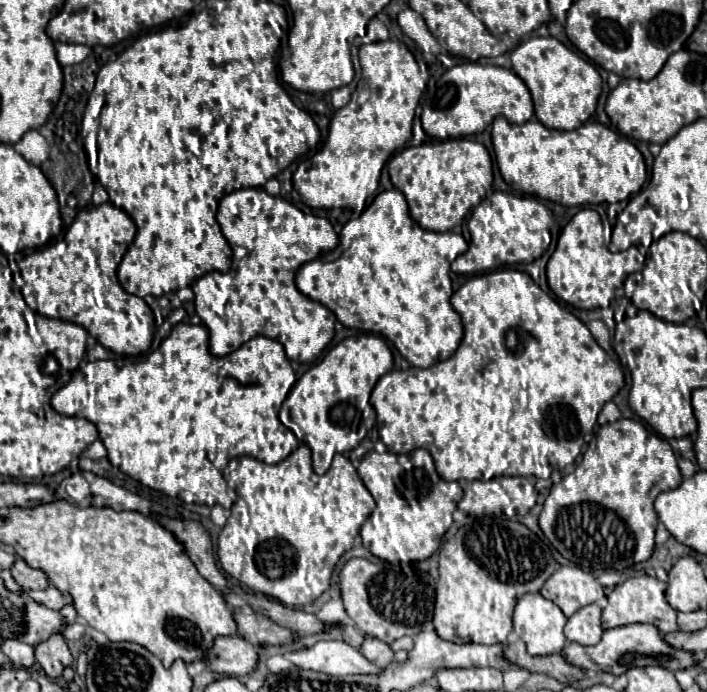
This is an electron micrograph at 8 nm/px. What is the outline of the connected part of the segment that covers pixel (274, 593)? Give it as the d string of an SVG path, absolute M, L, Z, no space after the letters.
M304 443L276 465L262 463L254 457L236 457L228 465L226 481L246 501L250 525L246 533L220 533L218 559L222 569L240 583L248 585L252 591L274 597L290 607L310 605L330 587L334 565L352 547L354 535L360 533L362 523L374 509L372 495L360 481L348 458L336 453L326 475L316 475L312 471L310 449Z

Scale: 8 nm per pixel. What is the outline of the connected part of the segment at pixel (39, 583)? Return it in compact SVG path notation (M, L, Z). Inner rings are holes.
M18 559L12 567L12 575L14 581L24 587L24 589L46 589L50 585L48 577L44 575L44 571L30 567L24 559Z

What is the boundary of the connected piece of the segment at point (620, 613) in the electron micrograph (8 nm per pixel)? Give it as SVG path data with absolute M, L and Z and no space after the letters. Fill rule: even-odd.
M650 575L630 577L622 585L616 585L614 591L608 595L606 609L602 611L602 627L612 629L612 627L630 625L630 623L650 623L650 625L656 625L660 629L660 633L676 631L678 629L676 611L664 599L666 587L668 587L666 583L662 583Z

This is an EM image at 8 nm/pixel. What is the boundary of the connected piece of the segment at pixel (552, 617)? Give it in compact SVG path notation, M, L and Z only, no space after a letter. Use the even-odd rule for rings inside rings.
M526 593L514 609L514 631L518 633L518 637L526 643L528 653L530 655L552 655L552 653L560 653L566 645L566 637L564 637L564 625L566 625L566 615L562 613L562 609L544 599L540 593Z

